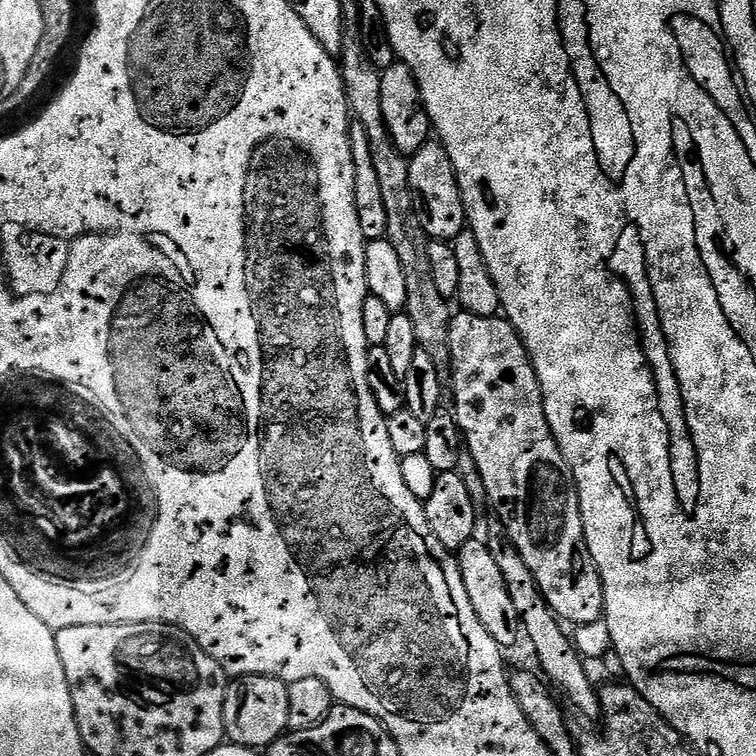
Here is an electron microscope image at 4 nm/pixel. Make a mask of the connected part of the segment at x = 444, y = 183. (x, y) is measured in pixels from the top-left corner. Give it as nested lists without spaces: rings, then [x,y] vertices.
[[[438,142],[423,144],[410,157],[408,169],[410,194],[414,194],[414,210],[418,210],[418,222],[422,222],[422,230],[426,230],[429,240],[455,240],[457,234],[465,231],[466,217],[450,154],[446,154],[446,150]]]

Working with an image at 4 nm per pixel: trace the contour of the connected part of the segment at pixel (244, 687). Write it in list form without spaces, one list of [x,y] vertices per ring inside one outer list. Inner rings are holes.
[[[237,676],[229,679],[224,707],[224,735],[231,743],[266,750],[289,731],[288,684],[273,676]]]

